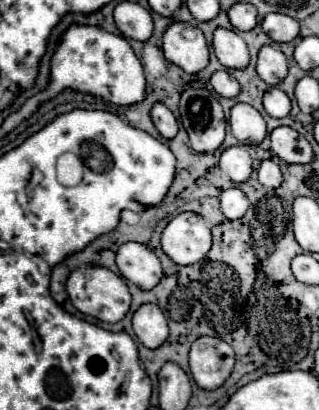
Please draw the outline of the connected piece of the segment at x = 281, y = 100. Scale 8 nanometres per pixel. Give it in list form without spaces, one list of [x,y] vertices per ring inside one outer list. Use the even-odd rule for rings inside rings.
[[[273,87],[265,93],[263,97],[263,105],[265,105],[265,111],[271,115],[271,117],[287,117],[289,111],[291,111],[291,101],[289,97],[279,89],[279,87]]]

